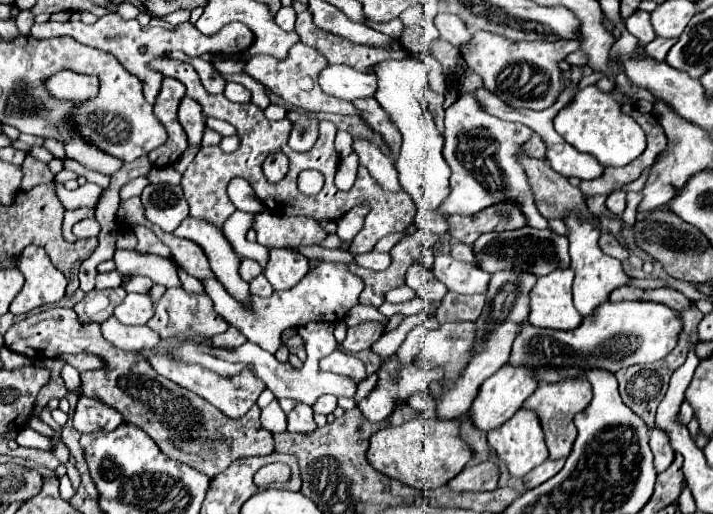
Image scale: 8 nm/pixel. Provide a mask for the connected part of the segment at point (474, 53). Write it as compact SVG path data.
M475 31L473 39L463 49L463 59L467 61L469 69L483 77L485 89L495 93L503 103L511 107L541 111L551 107L563 91L559 61L563 61L569 53L577 49L577 41L515 43L487 31Z

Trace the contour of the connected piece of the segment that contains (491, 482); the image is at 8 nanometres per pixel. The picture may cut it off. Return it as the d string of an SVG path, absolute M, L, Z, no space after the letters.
M483 461L477 465L467 465L447 485L457 493L461 493L461 491L493 491L493 489L497 489L499 475L501 475L501 471L495 463Z

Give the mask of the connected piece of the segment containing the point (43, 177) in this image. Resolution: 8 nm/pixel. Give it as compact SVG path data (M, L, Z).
M31 155L25 157L21 169L25 173L23 175L23 185L21 185L23 191L29 191L29 189L33 189L33 187L41 183L51 182L55 177L46 163L31 157Z

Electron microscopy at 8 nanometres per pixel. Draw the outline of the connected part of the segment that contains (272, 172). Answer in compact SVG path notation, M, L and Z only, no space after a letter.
M273 153L263 163L263 173L271 183L281 181L287 175L287 171L289 171L289 159L285 153Z

